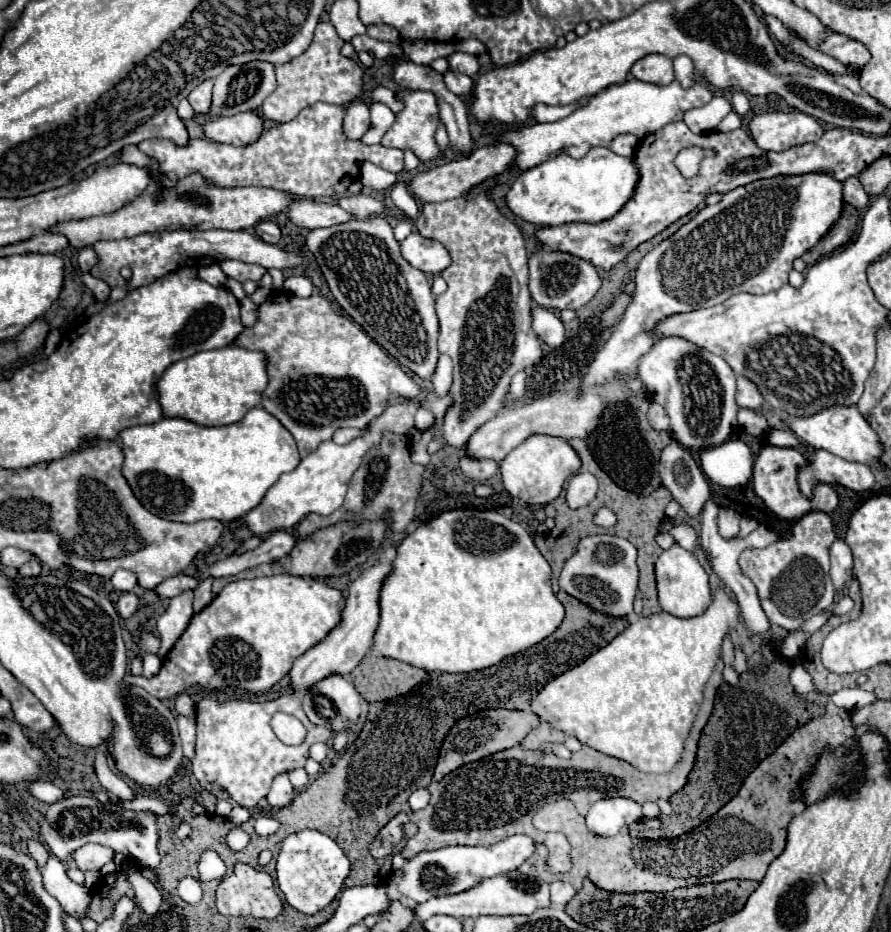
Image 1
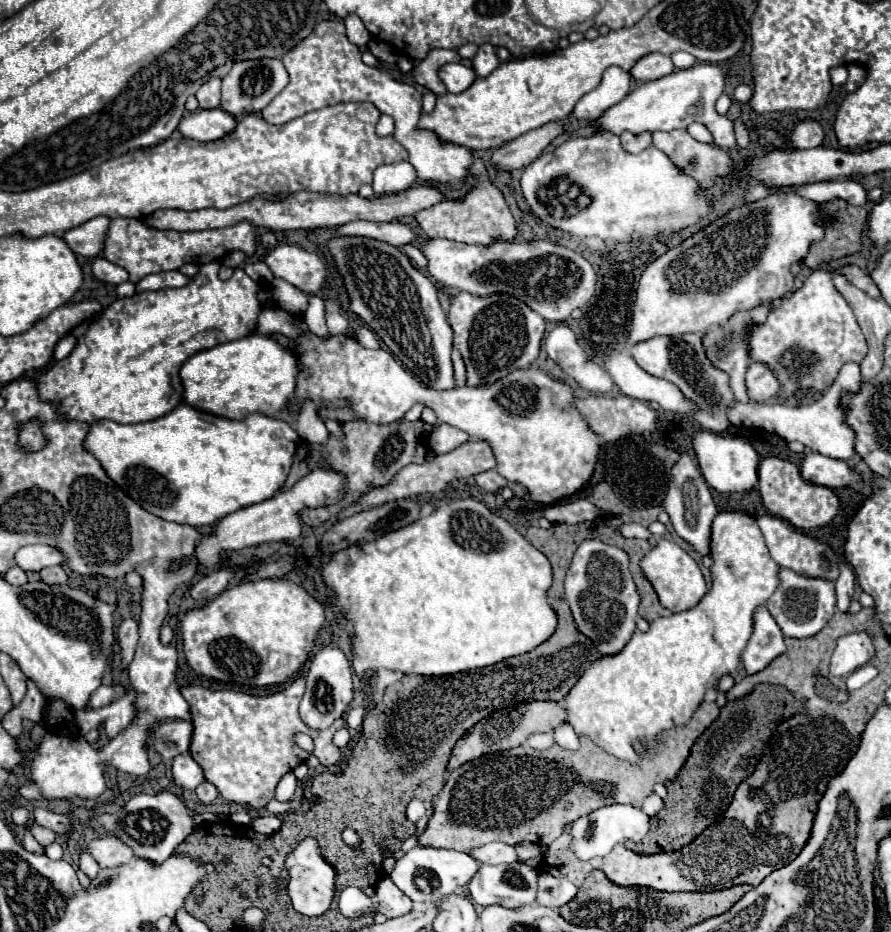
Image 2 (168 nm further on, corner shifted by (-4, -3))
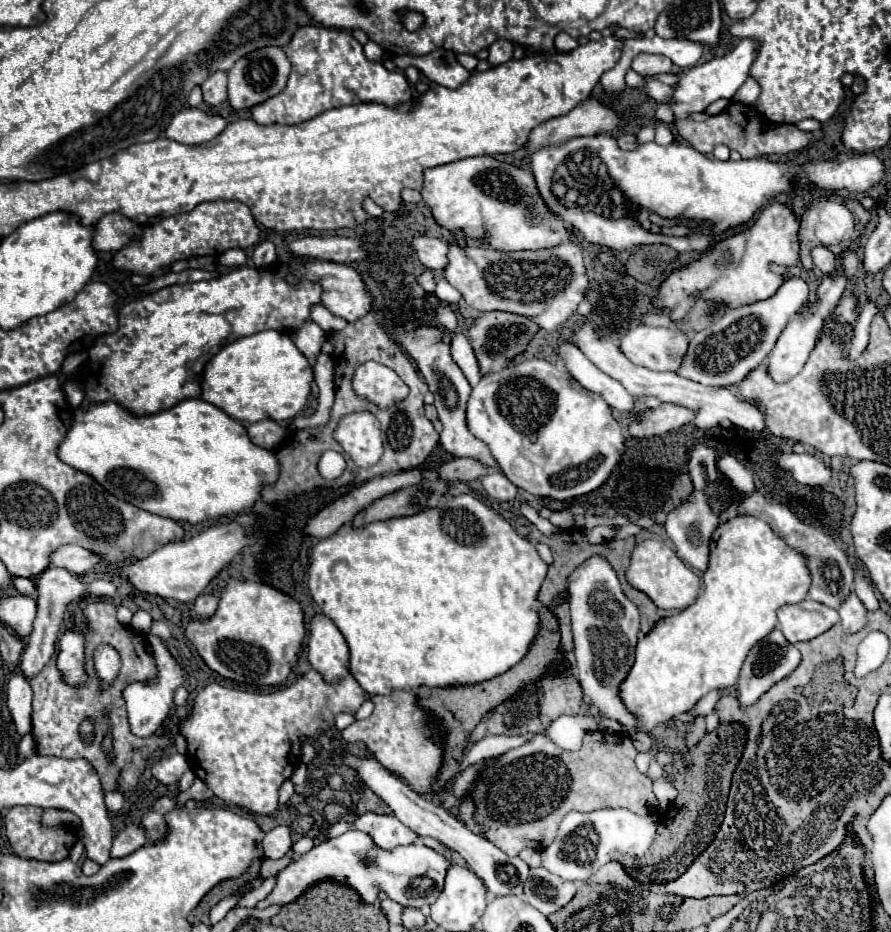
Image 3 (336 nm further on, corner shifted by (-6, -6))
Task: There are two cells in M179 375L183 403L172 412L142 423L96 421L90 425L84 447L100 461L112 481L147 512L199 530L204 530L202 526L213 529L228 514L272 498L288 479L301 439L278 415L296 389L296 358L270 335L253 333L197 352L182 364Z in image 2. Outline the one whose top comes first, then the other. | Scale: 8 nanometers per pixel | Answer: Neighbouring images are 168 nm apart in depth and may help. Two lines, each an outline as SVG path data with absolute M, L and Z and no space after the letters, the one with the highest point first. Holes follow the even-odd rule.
M253 333L197 352L182 364L179 375L183 403L196 410L228 420L244 420L256 412L277 417L296 389L297 363L270 335Z
M181 403L172 412L168 412L165 416L149 422L117 424L117 422L112 422L112 420L104 419L96 421L90 425L84 447L100 461L104 471L112 478L112 481L118 484L124 490L124 493L130 496L138 505L142 506L144 510L154 514L154 516L158 516L158 518L162 518L162 520L175 522L176 524L195 526L196 529L204 530L202 526L211 526L208 529L213 529L216 527L217 522L220 522L228 514L233 514L233 512L241 508L268 500L268 498L272 498L280 489L283 489L284 483L286 483L290 474L294 454L296 454L299 444L301 444L300 436L298 436L293 427L290 427L288 423L281 420L279 416L265 416L265 414L256 412L248 414L244 420L228 420L228 418L206 414L206 412L196 410L196 408L188 406L188 404Z

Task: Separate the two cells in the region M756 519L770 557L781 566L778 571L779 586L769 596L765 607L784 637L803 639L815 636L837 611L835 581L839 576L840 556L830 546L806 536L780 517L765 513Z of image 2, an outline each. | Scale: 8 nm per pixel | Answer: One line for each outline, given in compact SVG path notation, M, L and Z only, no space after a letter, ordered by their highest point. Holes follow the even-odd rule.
M769 513L760 515L757 526L764 537L765 544L769 550L772 560L782 568L790 568L793 572L803 576L817 577L817 579L828 579L836 581L839 576L839 555L830 546L820 543L806 536L799 529L795 529L780 517L771 516Z
M782 567L778 571L778 576L779 586L772 596L769 596L765 605L768 612L776 620L784 637L803 639L815 636L837 611L835 581L803 576L790 568Z

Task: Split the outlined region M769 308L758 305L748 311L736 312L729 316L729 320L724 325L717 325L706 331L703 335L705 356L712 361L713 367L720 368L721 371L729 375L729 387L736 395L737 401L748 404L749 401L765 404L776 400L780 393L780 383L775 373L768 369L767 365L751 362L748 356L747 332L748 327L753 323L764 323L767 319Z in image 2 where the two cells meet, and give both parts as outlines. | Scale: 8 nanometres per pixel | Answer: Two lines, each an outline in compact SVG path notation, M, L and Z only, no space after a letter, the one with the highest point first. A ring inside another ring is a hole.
M758 305L752 310L736 312L736 314L729 316L729 320L725 321L724 325L717 325L717 327L709 329L703 335L702 344L704 345L705 356L708 356L712 361L713 367L720 368L721 371L729 375L729 387L732 388L737 401L743 404L749 403L745 383L745 373L751 363L746 339L749 331L748 327L751 327L753 323L764 323L767 319L768 311L770 310L767 306Z
M751 362L745 373L745 383L749 401L765 404L776 400L780 393L780 383L775 373L767 365Z

